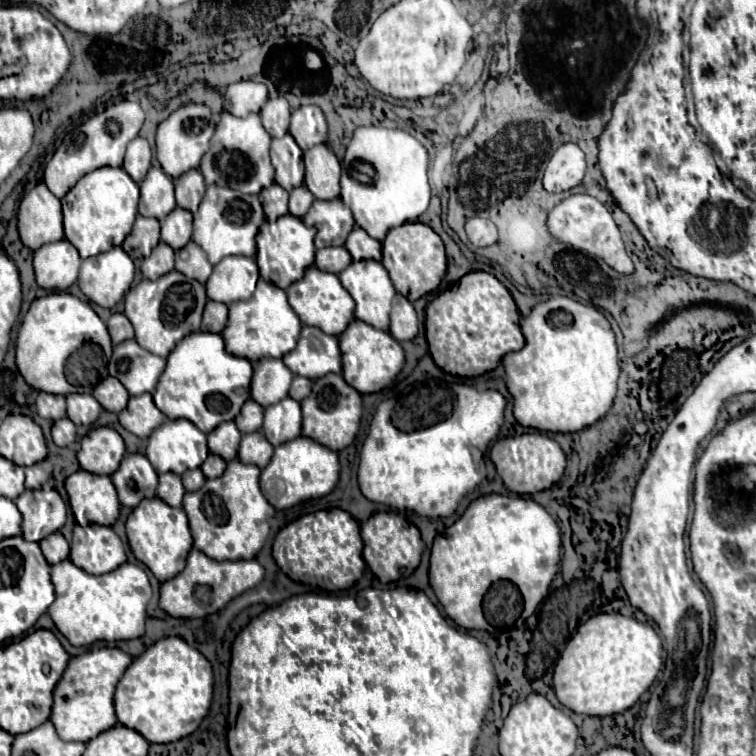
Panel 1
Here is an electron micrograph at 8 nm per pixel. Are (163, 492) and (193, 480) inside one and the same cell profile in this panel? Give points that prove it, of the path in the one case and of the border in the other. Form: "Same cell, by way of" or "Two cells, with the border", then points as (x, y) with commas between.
Two cells, with the border (181, 476), (182, 483), (184, 484), (184, 487), (186, 488), (187, 492)

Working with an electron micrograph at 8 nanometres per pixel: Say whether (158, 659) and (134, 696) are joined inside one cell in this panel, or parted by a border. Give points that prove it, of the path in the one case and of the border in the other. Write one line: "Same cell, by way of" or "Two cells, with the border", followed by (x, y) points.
Same cell, by way of (156, 651), (131, 679), (139, 689)

